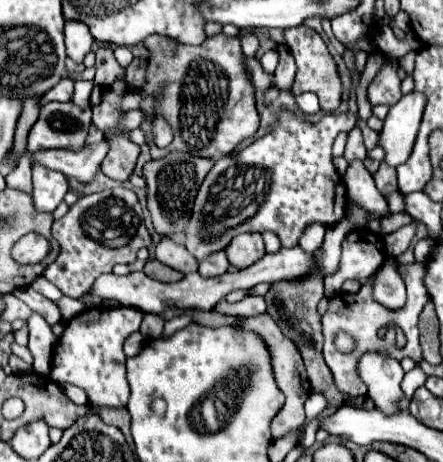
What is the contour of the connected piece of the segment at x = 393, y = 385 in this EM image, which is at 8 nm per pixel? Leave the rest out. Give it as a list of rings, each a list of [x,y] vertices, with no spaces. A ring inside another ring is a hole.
[[[368,353],[360,359],[358,373],[362,381],[366,381],[368,397],[376,407],[384,413],[396,413],[396,401],[402,397],[400,383],[404,377],[400,363],[380,353]]]

